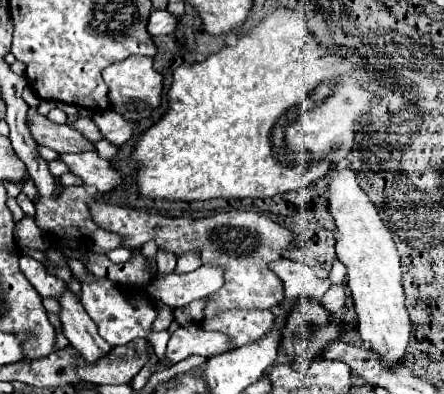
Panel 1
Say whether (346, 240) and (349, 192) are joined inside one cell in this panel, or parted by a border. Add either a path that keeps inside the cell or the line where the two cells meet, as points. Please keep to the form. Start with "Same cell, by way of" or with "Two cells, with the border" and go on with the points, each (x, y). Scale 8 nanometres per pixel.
Same cell, by way of (347, 216)

